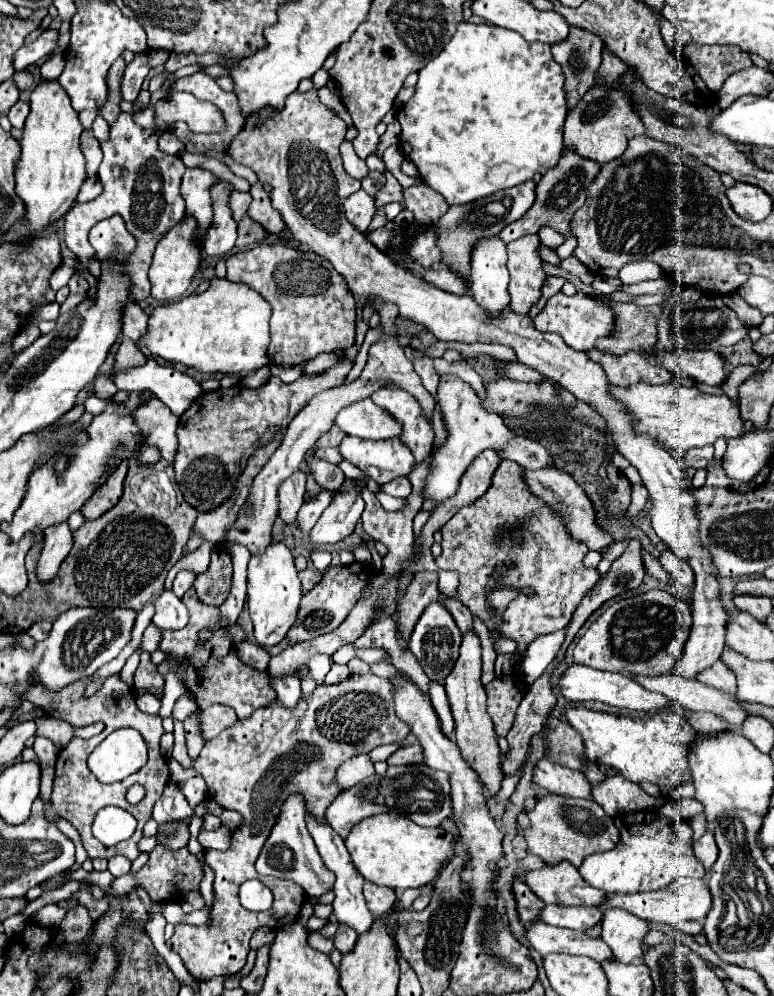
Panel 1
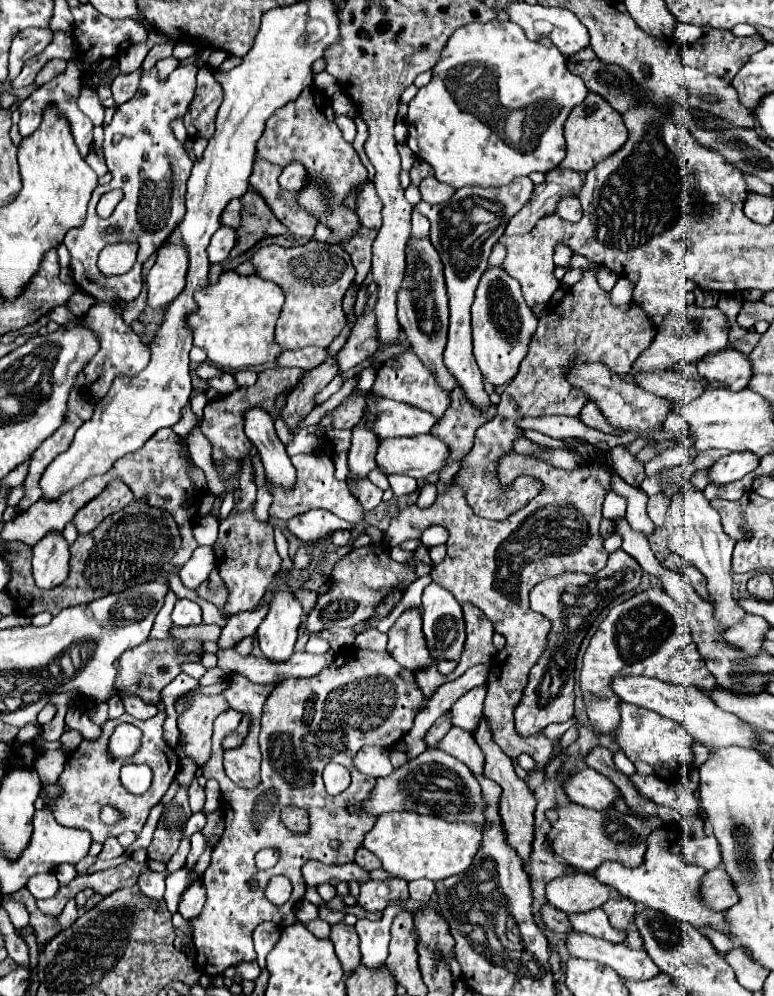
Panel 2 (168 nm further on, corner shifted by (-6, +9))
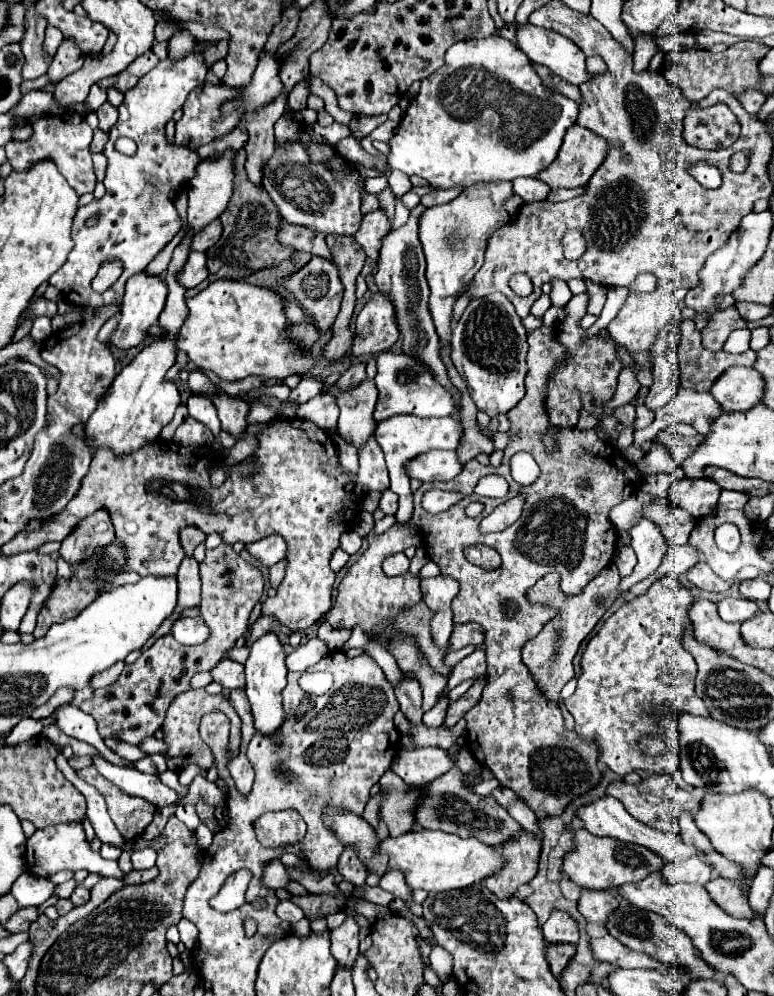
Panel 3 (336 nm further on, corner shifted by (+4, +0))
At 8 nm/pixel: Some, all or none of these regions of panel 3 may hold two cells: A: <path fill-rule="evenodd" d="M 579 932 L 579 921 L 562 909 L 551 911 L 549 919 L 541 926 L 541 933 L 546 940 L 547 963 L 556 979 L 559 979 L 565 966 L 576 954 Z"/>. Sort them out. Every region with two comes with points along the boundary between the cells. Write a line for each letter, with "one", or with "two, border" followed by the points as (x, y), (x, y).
A: two, border (546, 942), (560, 941), (575, 944)

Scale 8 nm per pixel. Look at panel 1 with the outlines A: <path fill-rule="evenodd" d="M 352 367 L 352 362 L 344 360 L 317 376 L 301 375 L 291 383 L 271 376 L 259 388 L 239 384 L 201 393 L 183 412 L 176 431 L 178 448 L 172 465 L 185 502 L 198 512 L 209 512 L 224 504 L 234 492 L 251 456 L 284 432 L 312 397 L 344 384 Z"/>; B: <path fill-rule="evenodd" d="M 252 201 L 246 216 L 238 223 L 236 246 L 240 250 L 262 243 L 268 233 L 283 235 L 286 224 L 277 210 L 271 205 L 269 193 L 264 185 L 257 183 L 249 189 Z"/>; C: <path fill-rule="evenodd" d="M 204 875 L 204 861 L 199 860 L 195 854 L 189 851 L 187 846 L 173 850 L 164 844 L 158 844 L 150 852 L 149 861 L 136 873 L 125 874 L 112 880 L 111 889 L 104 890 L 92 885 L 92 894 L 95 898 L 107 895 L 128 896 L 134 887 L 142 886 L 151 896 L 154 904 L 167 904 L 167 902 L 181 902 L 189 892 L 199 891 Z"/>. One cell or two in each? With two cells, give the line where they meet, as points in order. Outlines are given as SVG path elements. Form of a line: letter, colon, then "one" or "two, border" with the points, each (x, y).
A: one
B: two, border (246, 215), (256, 221), (267, 233)
C: one

